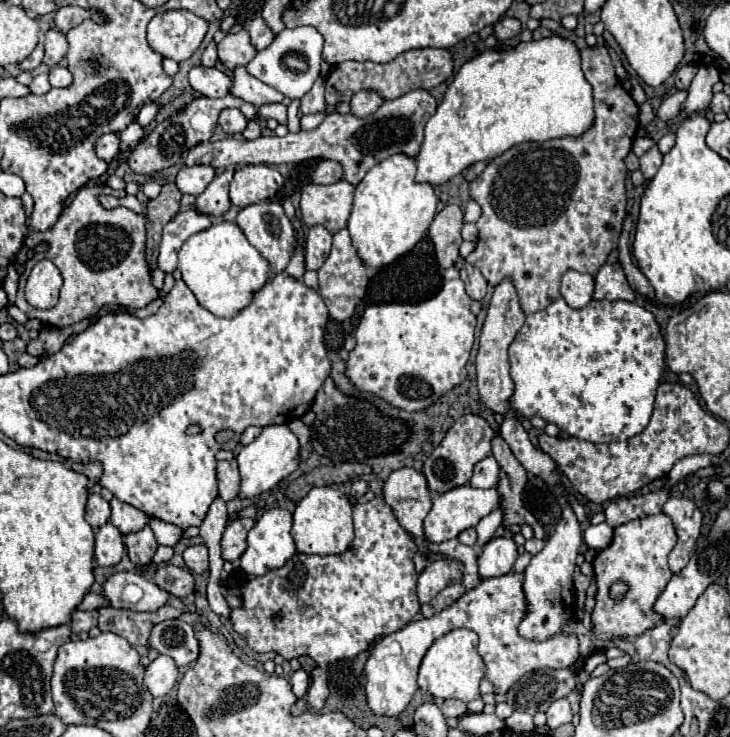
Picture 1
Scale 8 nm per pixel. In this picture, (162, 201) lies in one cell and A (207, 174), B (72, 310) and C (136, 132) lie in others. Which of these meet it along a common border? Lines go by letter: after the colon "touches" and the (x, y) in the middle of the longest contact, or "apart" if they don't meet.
A: touches (177, 187)
B: touches (145, 242)
C: apart

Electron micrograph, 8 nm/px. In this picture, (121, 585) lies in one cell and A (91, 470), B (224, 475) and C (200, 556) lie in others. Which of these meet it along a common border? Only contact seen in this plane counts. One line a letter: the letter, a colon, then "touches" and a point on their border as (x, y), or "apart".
A: apart
B: apart
C: apart

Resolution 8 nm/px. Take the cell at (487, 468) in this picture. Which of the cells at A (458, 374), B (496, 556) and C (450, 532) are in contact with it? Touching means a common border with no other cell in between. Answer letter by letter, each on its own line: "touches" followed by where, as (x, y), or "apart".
A: apart
B: apart
C: touches (481, 488)

